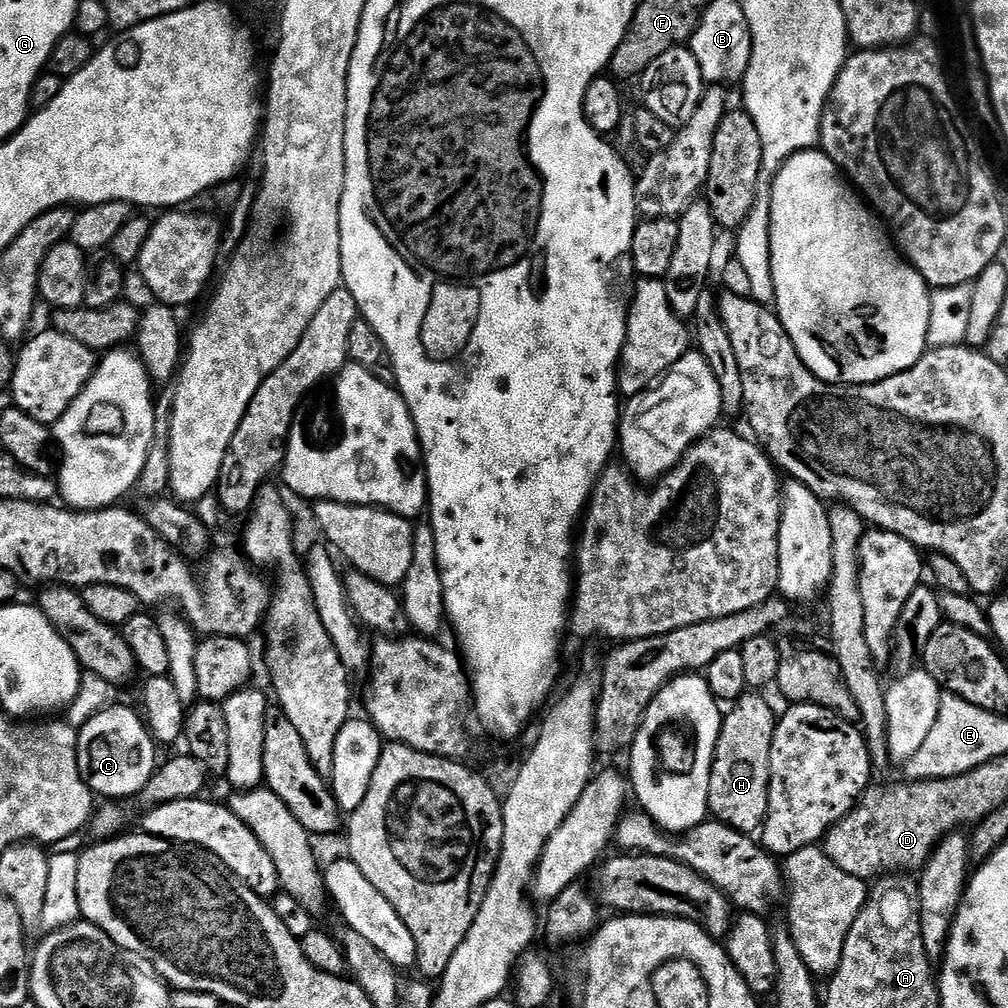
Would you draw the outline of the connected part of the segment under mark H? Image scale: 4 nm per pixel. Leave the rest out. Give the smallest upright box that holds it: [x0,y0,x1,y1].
[709,694,778,834]

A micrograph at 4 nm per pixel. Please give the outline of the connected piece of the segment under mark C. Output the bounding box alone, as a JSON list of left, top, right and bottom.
[78,707,158,802]

